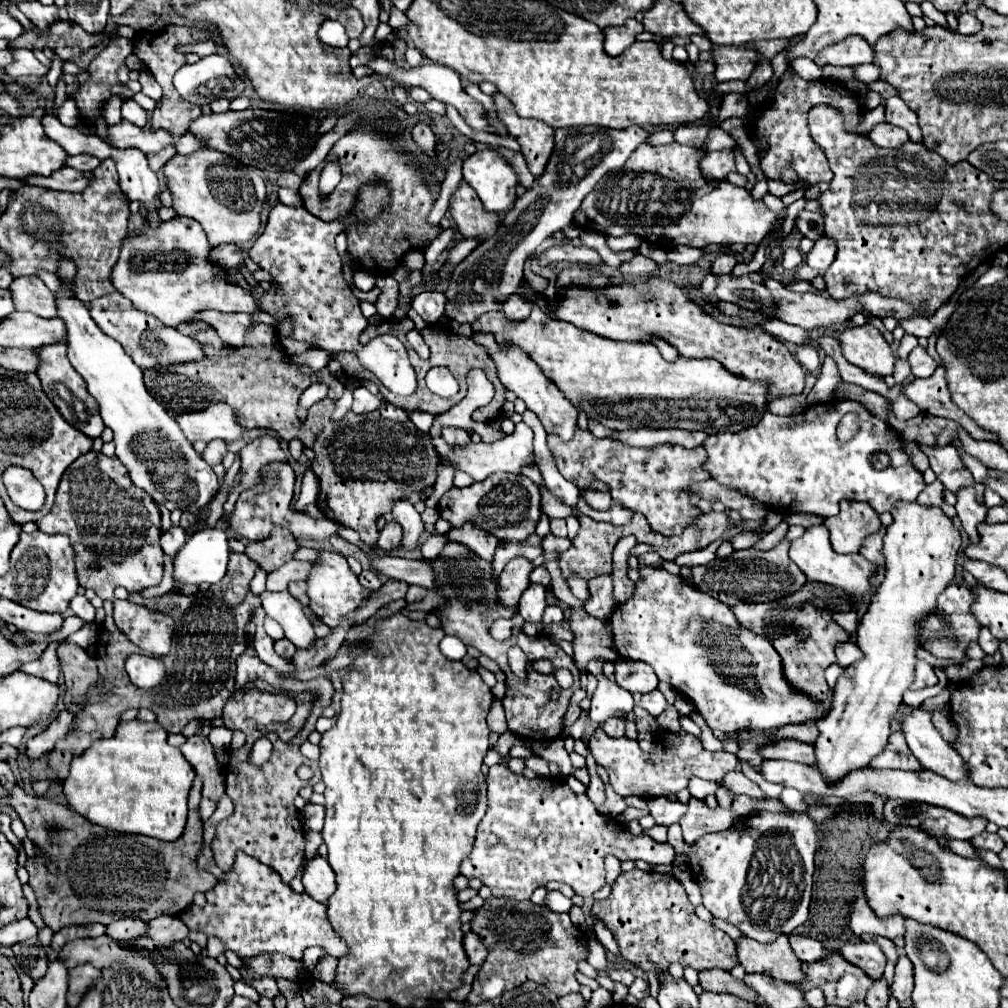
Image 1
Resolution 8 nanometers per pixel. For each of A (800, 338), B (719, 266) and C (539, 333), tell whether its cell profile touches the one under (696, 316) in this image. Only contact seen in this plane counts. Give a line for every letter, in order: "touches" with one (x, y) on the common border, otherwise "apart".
A: touches (771, 334)
B: apart
C: touches (730, 371)

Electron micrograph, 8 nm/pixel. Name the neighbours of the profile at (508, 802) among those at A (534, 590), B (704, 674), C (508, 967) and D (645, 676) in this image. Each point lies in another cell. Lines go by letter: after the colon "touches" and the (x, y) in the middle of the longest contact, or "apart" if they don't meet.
A: apart
B: apart
C: touches (511, 897)
D: apart

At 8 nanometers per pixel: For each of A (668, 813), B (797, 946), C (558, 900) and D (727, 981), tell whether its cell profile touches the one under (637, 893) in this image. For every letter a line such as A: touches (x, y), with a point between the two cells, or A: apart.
A: apart
B: apart
C: apart
D: touches (714, 968)

